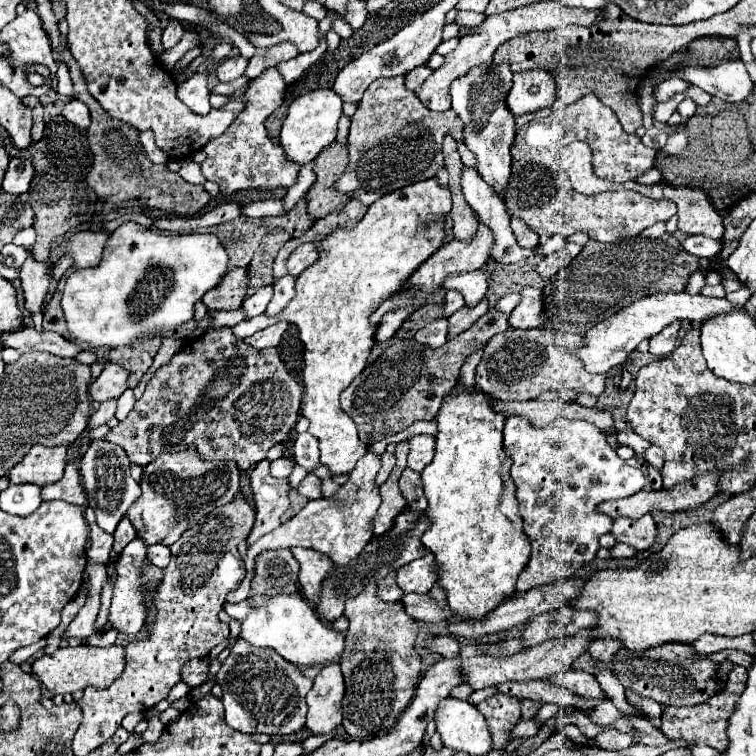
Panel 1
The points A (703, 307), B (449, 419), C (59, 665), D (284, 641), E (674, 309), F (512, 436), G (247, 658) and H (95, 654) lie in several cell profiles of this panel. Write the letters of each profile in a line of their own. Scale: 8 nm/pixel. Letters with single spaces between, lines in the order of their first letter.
A E
B
C H
D
F
G

